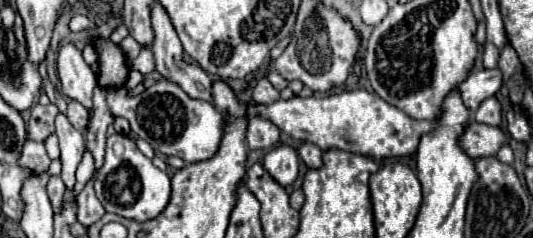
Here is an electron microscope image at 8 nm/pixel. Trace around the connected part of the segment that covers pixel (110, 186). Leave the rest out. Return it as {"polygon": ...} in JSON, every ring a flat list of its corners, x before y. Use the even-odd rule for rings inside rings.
{"polygon":[[114,134,106,144,106,160,98,170,96,178,96,196,106,208,106,212,114,212,118,216,146,222,164,212,170,202,170,178,166,172,158,170,152,160,148,160,136,146,134,138,126,134]]}

